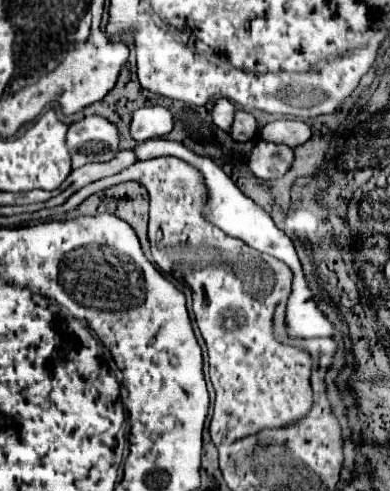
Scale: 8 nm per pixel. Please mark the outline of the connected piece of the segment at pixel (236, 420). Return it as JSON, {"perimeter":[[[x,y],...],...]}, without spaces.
{"perimeter":[[[171,156],[135,162],[115,176],[101,178],[75,192],[65,204],[35,212],[31,218],[43,218],[43,212],[49,216],[75,208],[89,194],[125,180],[141,182],[151,196],[149,242],[157,266],[171,272],[175,262],[203,262],[199,268],[183,270],[181,276],[193,290],[195,322],[209,350],[209,374],[215,388],[215,412],[209,426],[213,444],[219,448],[221,442],[243,438],[261,426],[285,426],[299,420],[311,408],[311,360],[301,348],[283,346],[271,334],[273,310],[281,298],[281,286],[291,284],[291,272],[277,258],[263,256],[241,240],[223,234],[201,216],[205,190],[195,168]]]}

